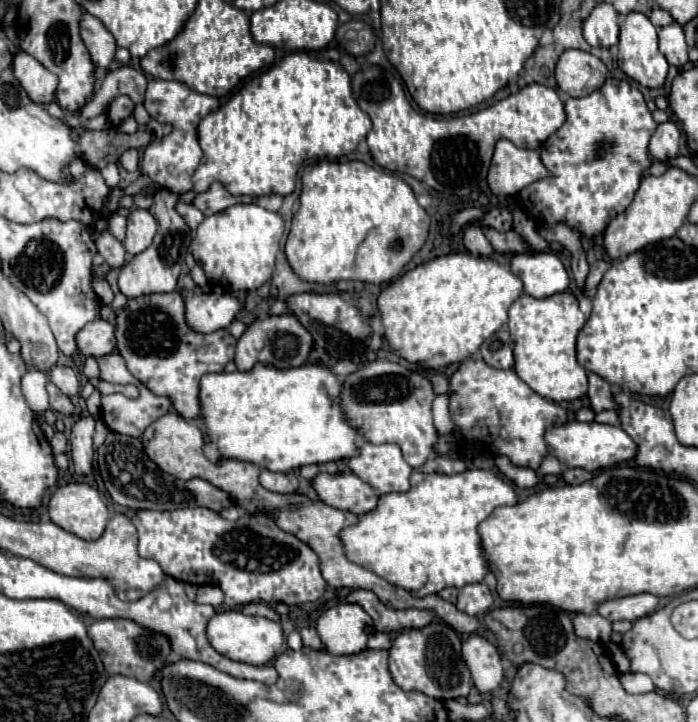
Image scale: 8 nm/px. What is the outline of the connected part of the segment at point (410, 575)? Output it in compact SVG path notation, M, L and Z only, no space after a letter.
M416 470L410 476L408 492L382 494L374 510L360 514L354 526L340 530L340 540L350 562L408 590L412 596L424 598L438 592L444 600L456 602L458 588L482 582L484 574L490 572L478 548L478 524L494 508L516 502L514 486L490 470L466 470L454 476Z

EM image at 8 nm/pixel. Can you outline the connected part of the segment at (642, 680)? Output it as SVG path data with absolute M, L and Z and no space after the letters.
M626 672L620 676L620 682L622 682L622 688L628 692L628 694L646 694L646 692L654 692L654 684L650 680L650 676L646 674L632 674L632 672Z

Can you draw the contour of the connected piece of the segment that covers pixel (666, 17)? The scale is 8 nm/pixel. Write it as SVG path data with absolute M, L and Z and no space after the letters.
M654 8L654 10L652 10L652 14L650 14L650 20L652 20L652 24L654 24L654 26L658 26L658 28L668 26L668 24L672 24L672 22L674 22L674 18L672 18L666 10L662 10L662 8Z

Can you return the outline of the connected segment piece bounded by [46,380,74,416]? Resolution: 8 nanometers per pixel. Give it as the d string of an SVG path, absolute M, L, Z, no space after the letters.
M48 380L46 390L48 390L48 396L50 396L50 408L56 408L56 412L62 412L62 414L66 414L66 416L74 412L74 406L72 406L70 398L68 398L66 394L62 394L56 384L52 384L52 382Z

